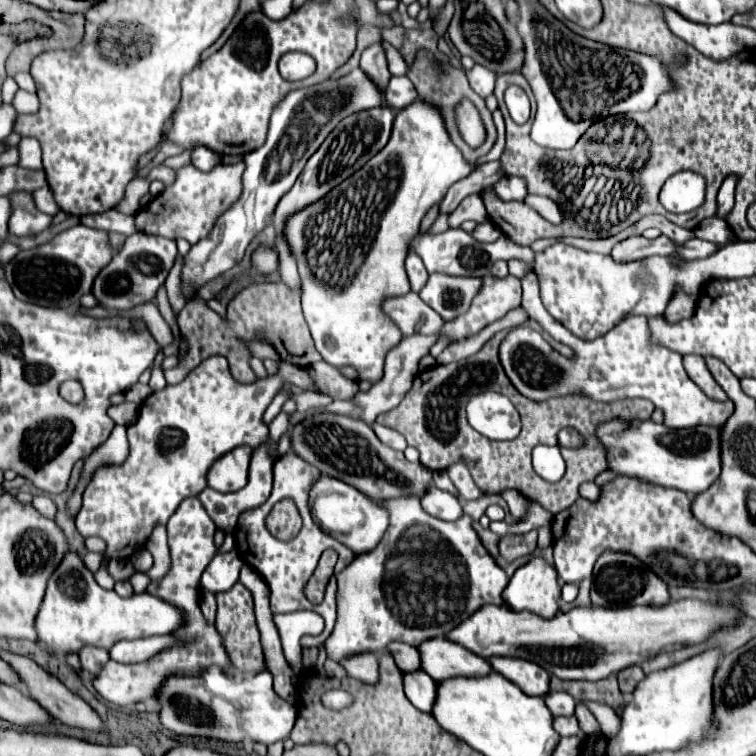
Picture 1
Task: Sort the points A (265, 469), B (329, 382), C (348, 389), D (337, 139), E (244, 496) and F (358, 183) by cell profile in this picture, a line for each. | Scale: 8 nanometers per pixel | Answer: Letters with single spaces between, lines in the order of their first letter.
A E
B C
D
F

